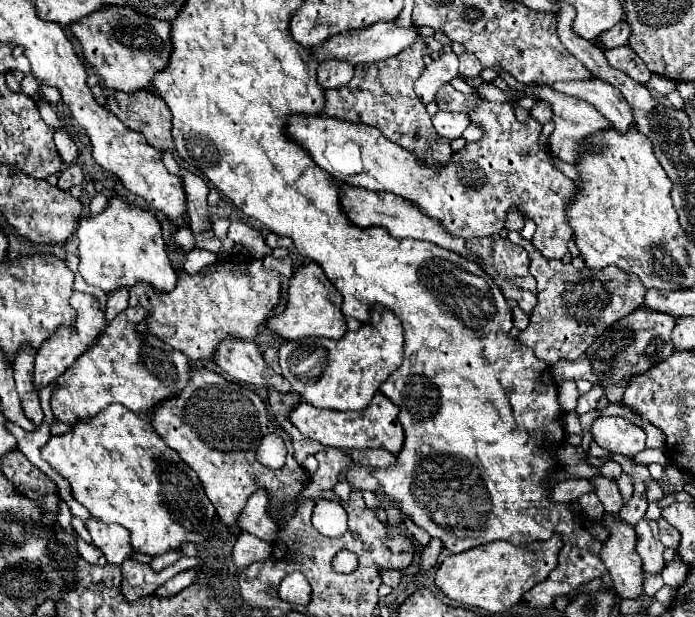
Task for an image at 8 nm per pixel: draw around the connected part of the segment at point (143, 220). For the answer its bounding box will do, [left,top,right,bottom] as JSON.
[77,197,177,293]

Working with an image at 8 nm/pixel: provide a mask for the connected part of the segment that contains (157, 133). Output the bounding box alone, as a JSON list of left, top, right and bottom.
[105,91,173,151]

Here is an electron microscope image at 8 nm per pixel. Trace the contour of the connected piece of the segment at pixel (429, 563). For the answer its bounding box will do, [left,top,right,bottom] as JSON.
[419,541,441,573]

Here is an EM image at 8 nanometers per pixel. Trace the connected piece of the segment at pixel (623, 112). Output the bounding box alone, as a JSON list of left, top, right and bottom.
[551,79,635,133]

